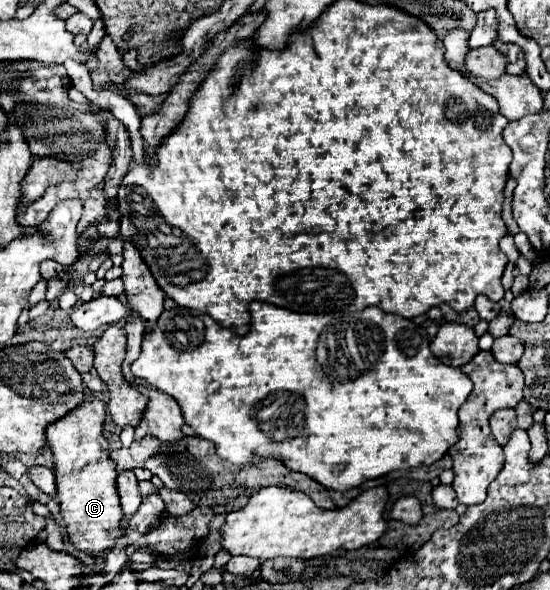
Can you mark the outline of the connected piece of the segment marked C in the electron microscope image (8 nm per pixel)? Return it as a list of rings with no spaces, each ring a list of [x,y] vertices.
[[[86,395],[84,401],[62,419],[46,427],[48,449],[54,459],[56,473],[56,501],[60,503],[60,515],[64,519],[68,537],[80,551],[88,555],[104,555],[118,535],[122,535],[122,509],[116,493],[116,465],[110,461],[108,439],[102,433],[106,419],[106,403],[94,395]]]

